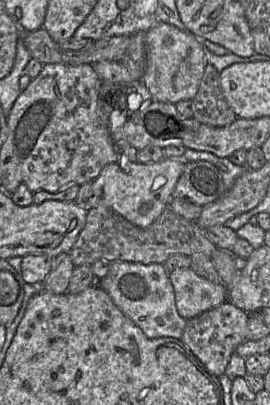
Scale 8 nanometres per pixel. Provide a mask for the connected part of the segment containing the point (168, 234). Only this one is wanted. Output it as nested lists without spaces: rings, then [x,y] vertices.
[[[99,198],[97,205],[87,211],[86,222],[76,242],[69,251],[75,267],[96,260],[139,262],[142,264],[163,264],[174,254],[191,257],[202,253],[211,257],[217,248],[205,236],[205,229],[195,221],[189,221],[176,214],[169,206],[147,228],[140,228],[114,211]]]

